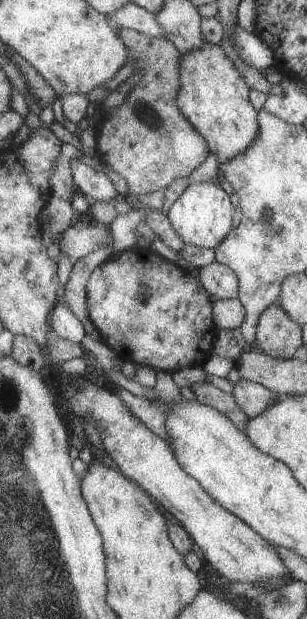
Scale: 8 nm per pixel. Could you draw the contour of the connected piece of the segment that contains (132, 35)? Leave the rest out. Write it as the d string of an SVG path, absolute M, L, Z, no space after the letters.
M122 27L118 28L118 31L129 48L129 60L133 60L135 64L132 75L139 76L143 72L143 80L131 90L129 98L122 106L111 110L109 116L103 117L102 122L98 124L96 153L102 162L124 177L128 183L128 192L140 198L151 192L165 191L174 180L189 176L207 160L210 147L207 139L179 110L183 53L167 37L153 37Z

